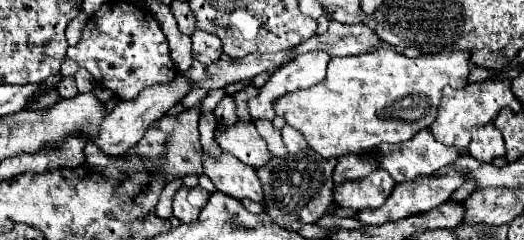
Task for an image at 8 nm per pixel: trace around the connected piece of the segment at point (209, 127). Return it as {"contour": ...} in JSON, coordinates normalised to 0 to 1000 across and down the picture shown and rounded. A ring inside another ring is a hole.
{"contour":[[[406,463],[384,479],[380,538],[384,538],[387,629],[395,629],[395,646],[422,646],[422,629],[418,629],[418,613],[410,596],[410,479],[406,479]]]}

